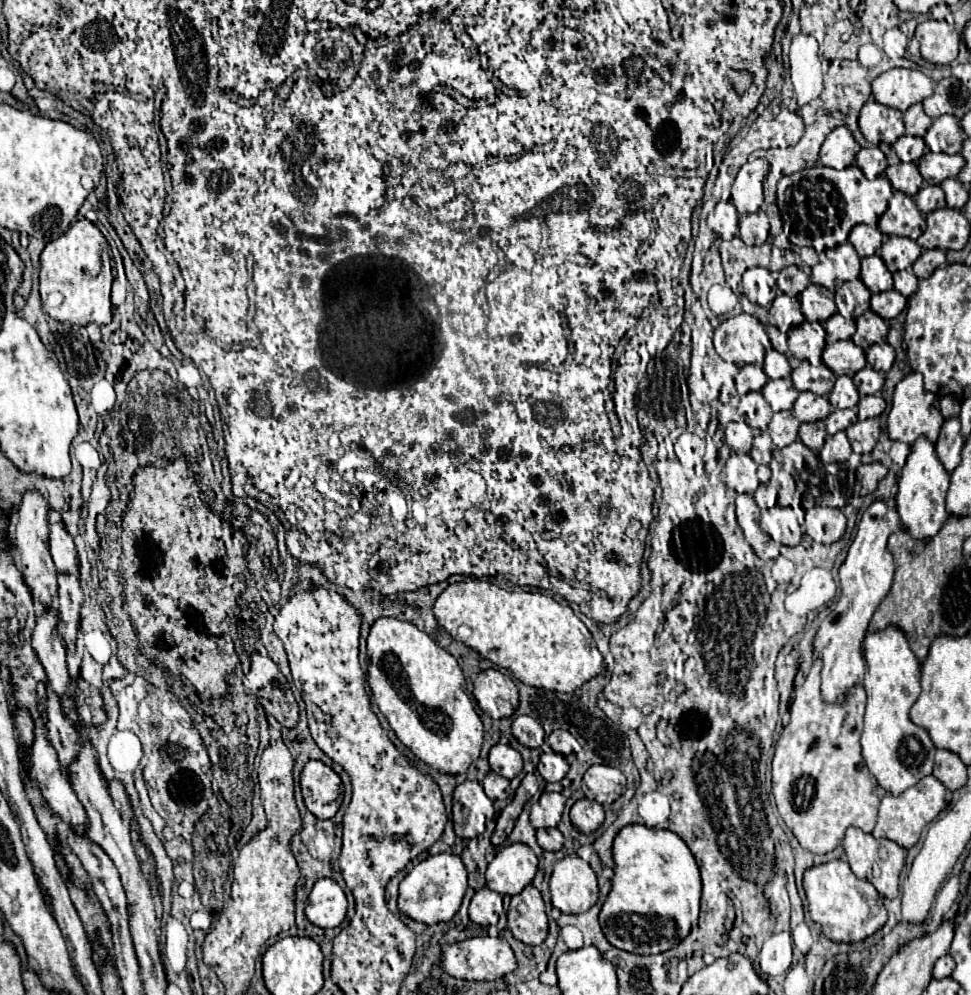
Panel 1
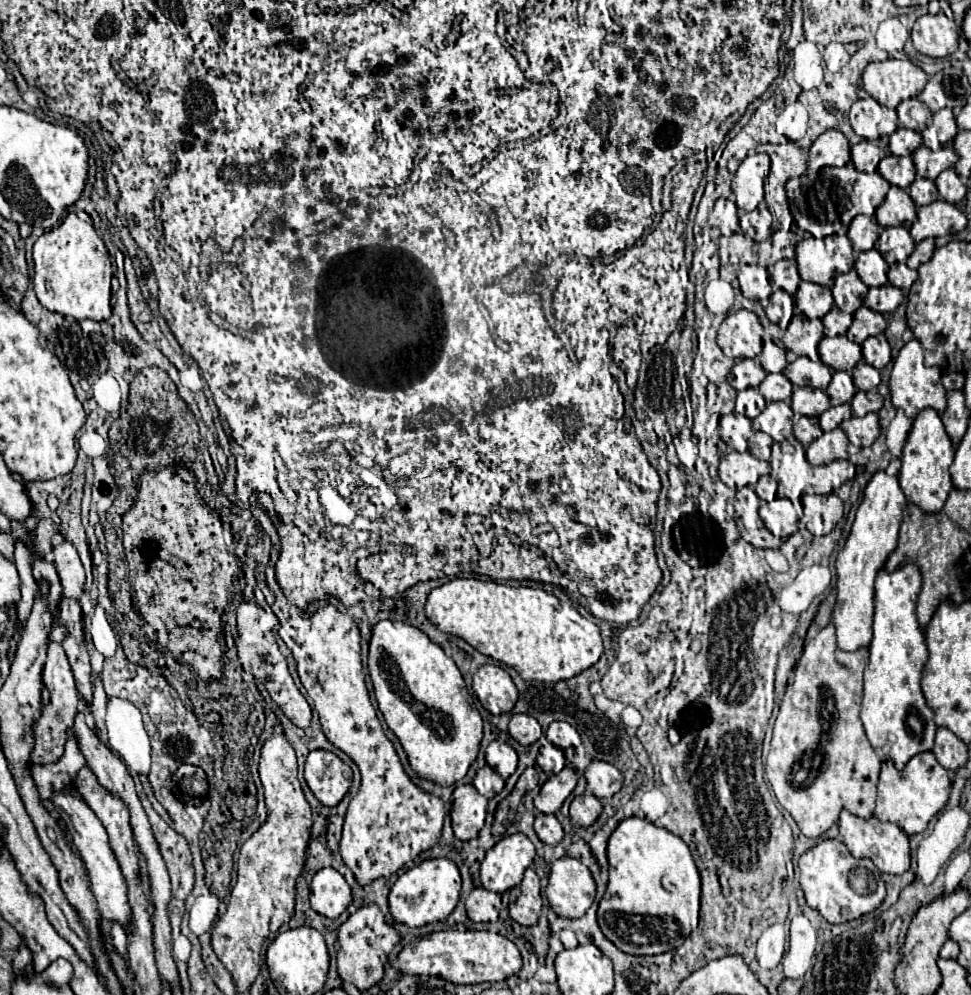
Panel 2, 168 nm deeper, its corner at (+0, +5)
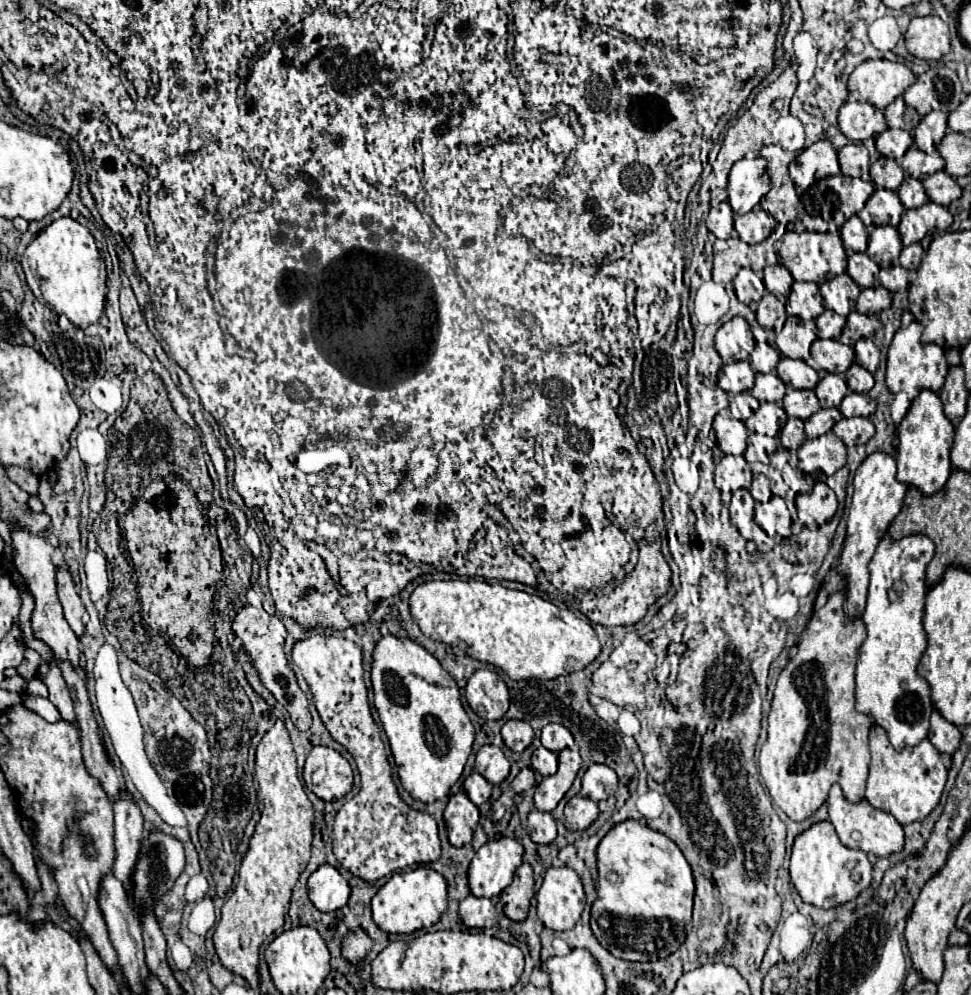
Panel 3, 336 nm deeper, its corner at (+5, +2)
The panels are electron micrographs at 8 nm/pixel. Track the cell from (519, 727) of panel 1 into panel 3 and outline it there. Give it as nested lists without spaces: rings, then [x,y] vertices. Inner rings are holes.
[[[511,719],[501,727],[501,735],[503,735],[505,745],[511,751],[519,751],[521,753],[531,745],[531,741],[535,737],[535,731],[531,729],[529,723],[519,721],[519,719]]]

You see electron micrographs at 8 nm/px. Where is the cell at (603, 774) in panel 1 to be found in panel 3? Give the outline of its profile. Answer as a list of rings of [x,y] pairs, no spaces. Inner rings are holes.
[[[601,763],[589,765],[589,769],[583,775],[583,787],[581,787],[581,797],[587,797],[595,803],[601,799],[609,799],[617,791],[617,773]]]

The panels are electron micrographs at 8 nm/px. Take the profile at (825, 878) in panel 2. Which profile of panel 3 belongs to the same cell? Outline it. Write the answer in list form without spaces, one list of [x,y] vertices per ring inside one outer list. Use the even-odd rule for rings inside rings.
[[[823,821],[811,825],[807,831],[795,837],[789,871],[791,881],[805,903],[817,905],[821,909],[831,909],[855,899],[863,889],[869,887],[873,865],[861,849],[845,847],[839,841],[833,825],[829,821]]]

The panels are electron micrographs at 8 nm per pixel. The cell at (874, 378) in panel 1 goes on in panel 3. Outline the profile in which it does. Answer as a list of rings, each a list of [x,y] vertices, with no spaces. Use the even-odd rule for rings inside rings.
[[[853,363],[849,369],[847,369],[847,385],[851,391],[855,393],[867,393],[871,387],[873,387],[873,375],[869,371],[865,371],[861,365]]]

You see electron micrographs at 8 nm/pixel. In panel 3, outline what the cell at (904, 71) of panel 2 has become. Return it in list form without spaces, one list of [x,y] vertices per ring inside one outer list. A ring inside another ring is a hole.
[[[867,59],[849,75],[847,89],[853,99],[871,103],[877,109],[885,109],[915,81],[917,79],[913,71],[903,63],[887,59]]]

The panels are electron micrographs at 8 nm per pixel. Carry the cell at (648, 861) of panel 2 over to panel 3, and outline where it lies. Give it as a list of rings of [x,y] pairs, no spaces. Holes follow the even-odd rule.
[[[639,821],[617,823],[597,847],[597,899],[593,901],[591,927],[597,941],[617,959],[657,961],[675,953],[685,941],[685,925],[691,922],[695,884],[691,867],[681,849],[663,833]],[[631,949],[669,949],[669,951],[631,951]]]

